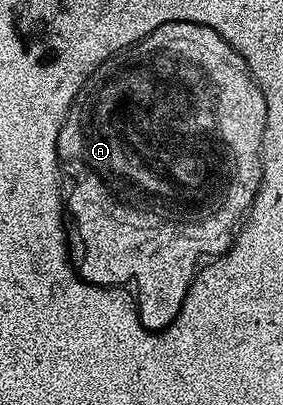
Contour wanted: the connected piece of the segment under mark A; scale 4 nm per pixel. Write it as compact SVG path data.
M174 21L174 22L173 22L173 23L165 23L165 24L164 24L164 25L162 25L162 26L161 26L161 27L157 27L157 28L156 28L156 29L155 29L155 30L153 30L153 32L152 32L152 33L151 33L151 34L150 34L150 35L149 35L149 36L147 36L147 37L146 37L146 39L145 39L145 40L143 40L143 41L139 41L139 42L137 42L137 43L136 43L136 45L130 45L130 47L128 47L128 48L127 48L127 49L123 49L123 50L122 50L122 51L120 51L120 52L119 52L119 53L115 53L115 54L113 54L113 56L112 56L112 57L111 57L111 58L109 58L109 60L108 60L108 61L106 61L106 62L105 62L105 63L101 63L101 67L97 67L97 71L93 71L93 75L89 75L89 79L88 79L88 80L87 80L87 81L86 81L86 83L84 83L84 84L83 84L83 86L82 86L82 87L81 87L81 88L80 88L80 89L79 89L79 90L78 90L78 91L77 91L77 95L76 95L76 96L75 96L75 98L74 98L74 99L73 99L73 103L72 103L72 104L71 104L71 106L70 106L70 107L69 107L69 111L68 111L68 112L67 112L67 118L66 118L66 119L65 119L65 123L64 123L64 124L63 124L63 126L62 126L62 127L61 127L61 131L60 131L60 132L59 132L59 163L60 163L60 166L61 166L61 169L62 169L62 172L63 172L63 173L64 173L64 174L65 174L65 177L66 177L66 180L67 180L67 177L68 177L68 179L69 179L69 180L71 180L71 189L70 189L70 185L69 185L69 192L68 192L68 193L67 193L67 194L66 194L66 197L65 197L65 205L66 205L66 208L67 208L67 209L68 209L68 210L69 210L69 217L70 217L70 220L71 220L71 217L72 217L72 219L73 219L73 220L75 220L75 229L76 229L76 231L77 231L77 232L79 232L79 241L80 241L80 243L81 243L81 244L83 244L83 258L81 258L81 259L80 259L80 261L79 261L79 258L78 258L78 261L77 261L77 272L78 272L78 274L79 274L79 276L80 276L80 277L82 277L82 278L83 278L83 280L85 280L85 281L88 281L88 283L90 283L90 285L103 285L103 286L104 286L104 287L105 287L105 288L107 288L107 289L113 289L113 290L120 290L120 291L126 291L126 292L127 292L127 293L128 293L128 294L130 294L130 296L131 296L131 297L132 297L132 298L133 298L133 300L134 300L134 302L135 302L135 304L136 304L136 306L137 306L137 315L138 315L138 316L139 316L139 318L140 318L140 319L141 319L141 323L142 323L142 324L143 324L143 328L144 328L144 330L147 330L147 331L163 331L163 330L166 330L166 328L167 328L167 326L169 326L169 325L173 325L173 324L174 324L174 323L175 323L175 317L176 317L176 315L177 315L177 314L178 314L178 313L180 313L180 312L181 312L181 311L182 311L182 309L181 309L181 303L182 303L182 302L183 302L183 300L184 300L184 299L185 299L185 295L186 295L186 294L187 294L187 292L188 292L188 291L189 291L189 287L190 287L190 286L191 286L191 280L193 280L193 278L194 278L194 277L196 277L196 276L197 276L197 266L198 266L198 265L199 265L199 264L200 264L200 262L202 262L202 261L203 261L203 260L204 260L204 259L215 259L215 258L218 258L218 257L219 257L219 256L220 256L220 255L222 255L222 254L224 254L224 253L226 253L226 252L227 252L227 248L229 248L229 247L230 247L230 246L231 246L231 242L232 242L232 241L234 241L234 239L235 239L235 235L236 235L236 232L237 232L237 230L238 230L238 229L239 229L239 228L240 228L240 225L241 225L241 222L242 222L242 221L243 221L243 220L244 220L244 218L246 218L246 216L247 216L247 214L248 214L248 212L249 212L249 210L250 210L250 207L251 207L251 204L252 204L252 203L254 203L254 202L255 202L255 196L256 196L256 195L257 195L257 191L258 191L258 190L259 190L259 184L260 184L260 183L261 183L261 175L262 175L262 174L263 174L263 136L264 136L264 135L265 135L265 123L266 123L266 122L267 122L267 108L266 108L266 107L265 107L265 95L264 95L264 94L263 94L263 92L262 92L262 91L260 91L260 90L259 90L259 84L258 84L258 83L257 83L257 82L256 82L256 81L255 81L255 80L254 80L254 79L253 79L253 75L252 75L252 74L251 74L251 72L250 72L250 71L249 71L249 67L248 67L248 66L247 66L247 64L246 64L246 63L245 63L245 59L244 59L244 58L243 58L243 56L241 56L241 54L240 54L240 53L238 53L238 51L236 51L236 49L235 49L235 48L233 48L233 46L231 46L231 45L230 45L230 44L229 44L229 43L225 43L225 39L221 39L221 35L217 35L217 31L213 31L213 30L212 30L212 29L210 29L210 28L209 28L209 27L205 27L205 26L204 26L204 25L198 25L198 24L197 24L197 23L185 23L185 22L184 22L184 21Z

